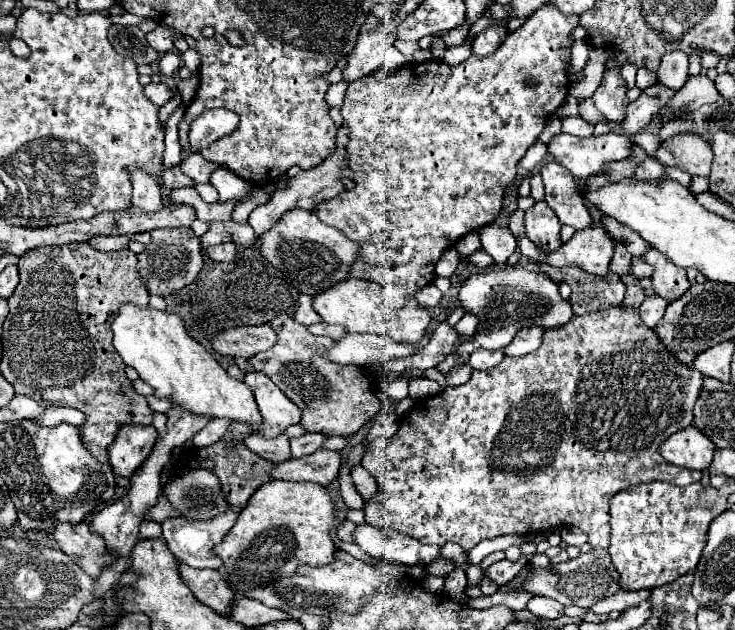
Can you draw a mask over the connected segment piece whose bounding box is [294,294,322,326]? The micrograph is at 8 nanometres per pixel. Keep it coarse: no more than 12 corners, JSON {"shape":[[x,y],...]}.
{"shape":[[299,295],[294,314],[298,324],[310,326],[322,320],[312,308],[310,295]]}

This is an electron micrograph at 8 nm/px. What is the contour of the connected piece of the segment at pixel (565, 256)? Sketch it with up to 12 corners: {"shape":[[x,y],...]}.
{"shape":[[600,226],[576,230],[568,242],[544,253],[519,236],[530,260],[574,264],[606,276],[614,242]]}

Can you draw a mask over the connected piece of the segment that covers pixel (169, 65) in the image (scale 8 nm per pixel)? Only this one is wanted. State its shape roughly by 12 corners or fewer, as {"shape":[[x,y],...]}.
{"shape":[[177,51],[168,52],[158,63],[159,72],[173,76],[181,66]]}

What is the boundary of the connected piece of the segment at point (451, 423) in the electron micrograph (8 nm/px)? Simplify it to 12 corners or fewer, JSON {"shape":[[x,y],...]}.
{"shape":[[628,284],[416,400],[362,466],[422,544],[578,526],[688,486],[704,376]]}

